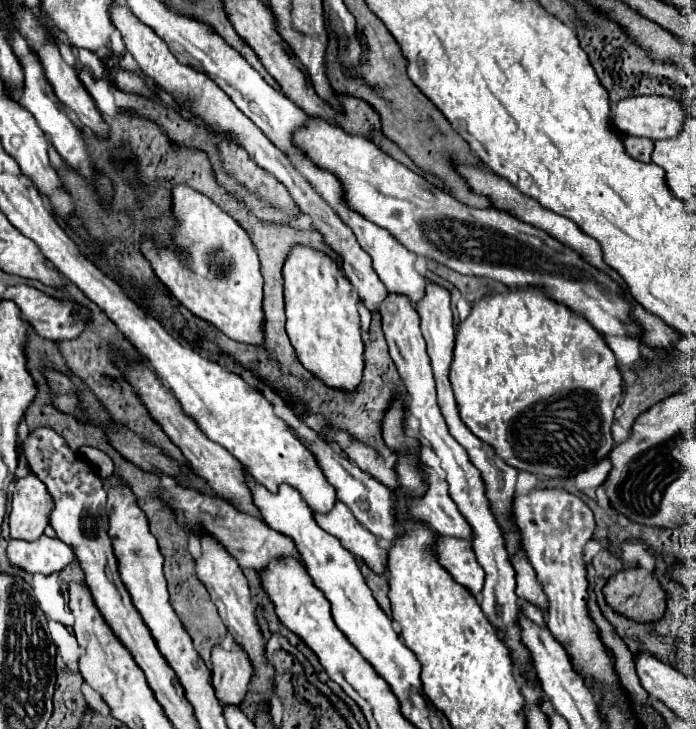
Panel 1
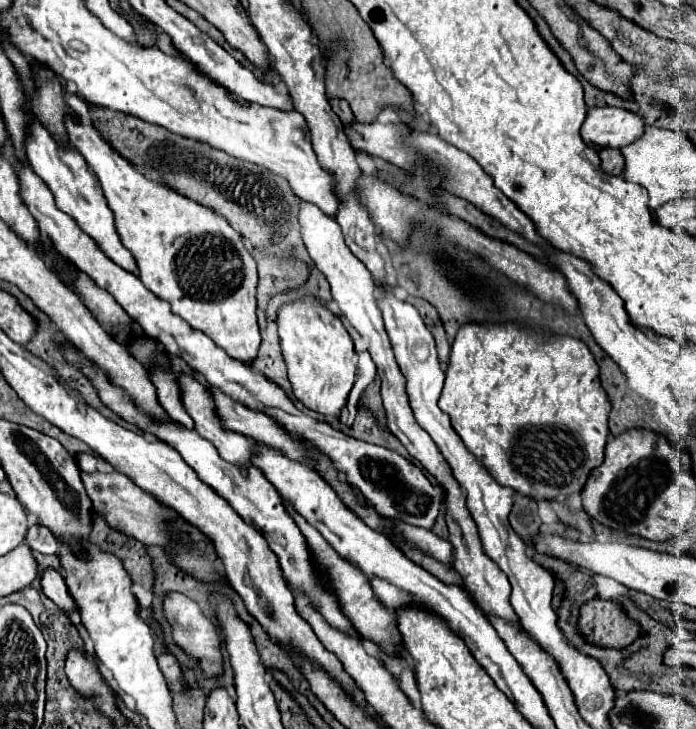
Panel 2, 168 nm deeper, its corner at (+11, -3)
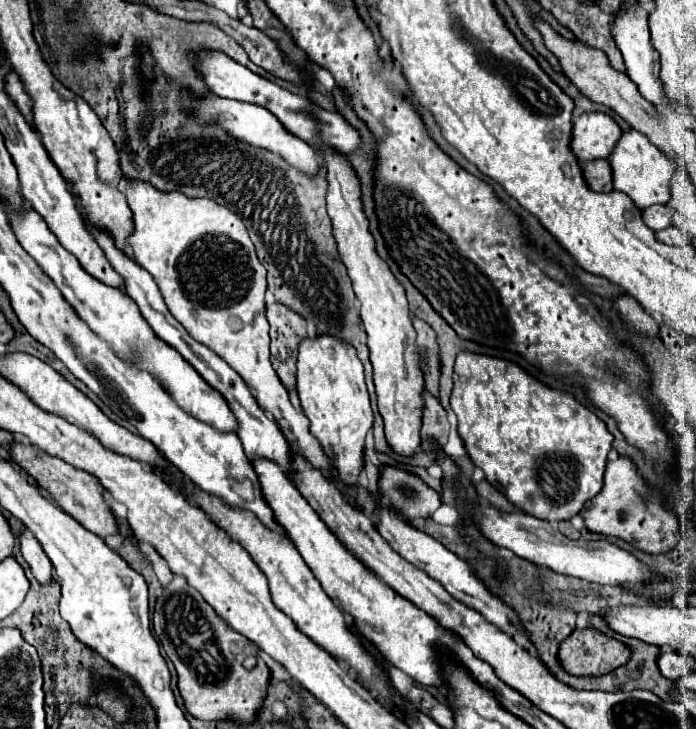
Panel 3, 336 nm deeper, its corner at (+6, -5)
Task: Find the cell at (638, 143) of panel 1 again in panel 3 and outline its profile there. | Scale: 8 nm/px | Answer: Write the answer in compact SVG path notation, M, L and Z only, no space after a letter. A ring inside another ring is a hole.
M598 159L598 161L590 161L584 165L584 177L586 183L594 189L594 191L612 191L612 169L608 159Z

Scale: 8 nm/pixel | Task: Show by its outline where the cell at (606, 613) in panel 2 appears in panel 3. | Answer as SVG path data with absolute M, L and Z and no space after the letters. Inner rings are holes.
M594 627L572 631L560 645L560 661L572 675L602 675L630 659L630 647Z

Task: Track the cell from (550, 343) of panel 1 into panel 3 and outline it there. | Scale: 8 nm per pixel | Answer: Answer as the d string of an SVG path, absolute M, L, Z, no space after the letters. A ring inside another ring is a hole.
M462 351L454 365L450 405L458 417L458 435L472 463L522 511L546 521L570 519L602 489L608 451L612 449L614 437L604 421L588 411L572 393L544 385L526 369L502 357Z

